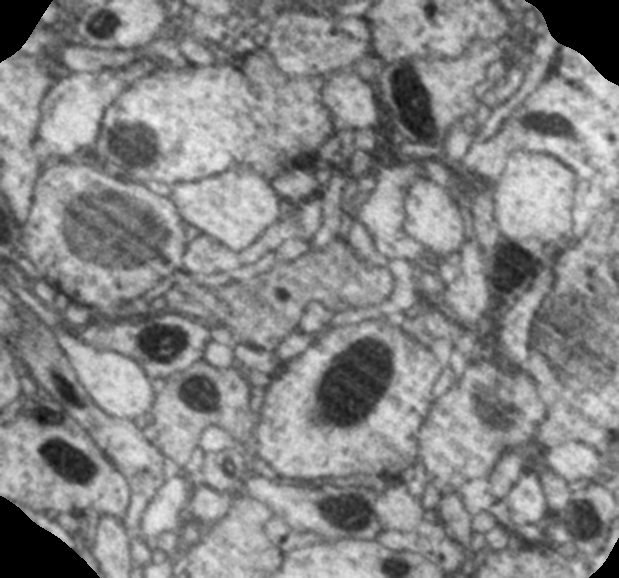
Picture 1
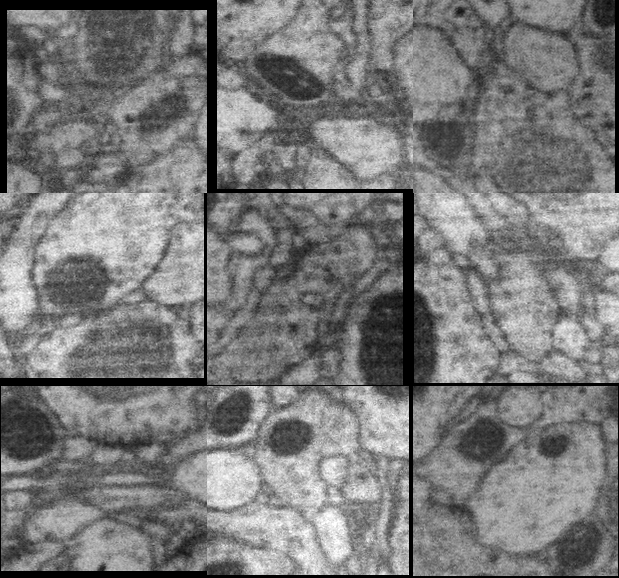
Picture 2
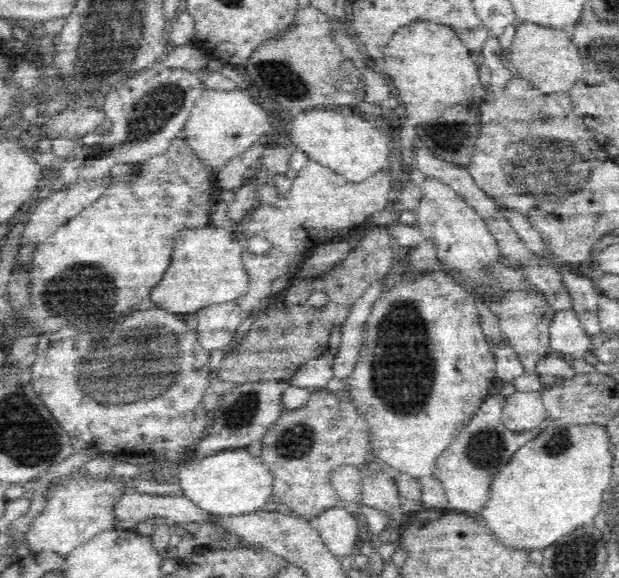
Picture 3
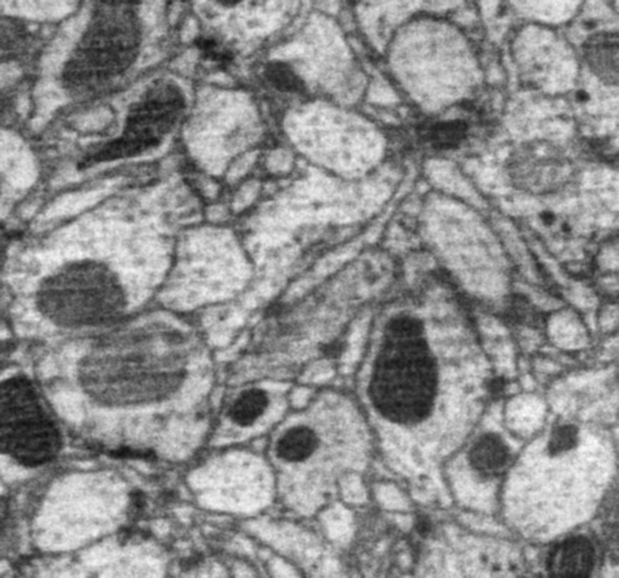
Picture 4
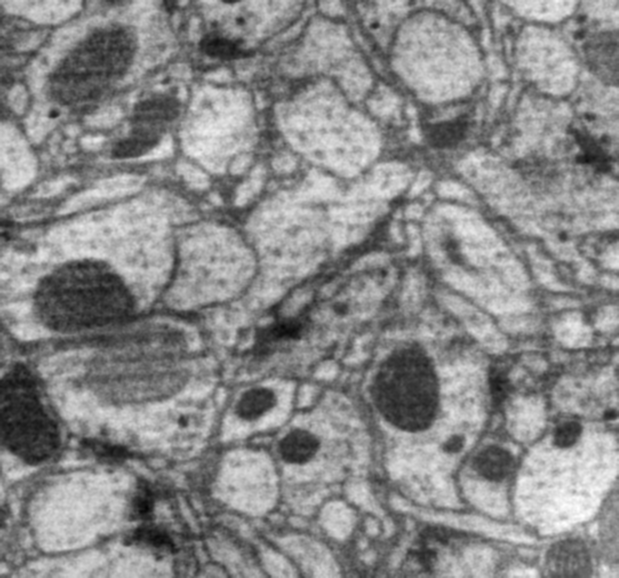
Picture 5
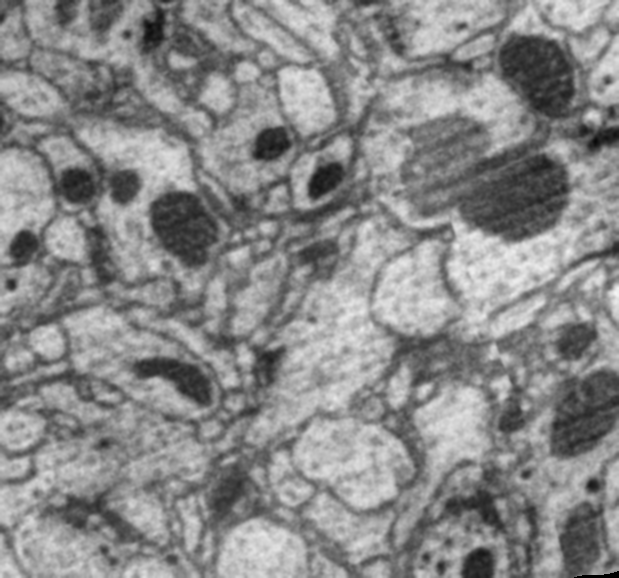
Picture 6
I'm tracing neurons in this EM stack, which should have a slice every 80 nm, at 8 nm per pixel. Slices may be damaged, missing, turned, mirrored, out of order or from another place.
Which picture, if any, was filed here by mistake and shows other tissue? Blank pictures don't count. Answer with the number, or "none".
none

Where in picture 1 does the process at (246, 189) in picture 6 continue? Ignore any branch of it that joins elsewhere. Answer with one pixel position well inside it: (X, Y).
(205, 395)

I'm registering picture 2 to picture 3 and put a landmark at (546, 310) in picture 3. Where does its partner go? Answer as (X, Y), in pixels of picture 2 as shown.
(547, 307)

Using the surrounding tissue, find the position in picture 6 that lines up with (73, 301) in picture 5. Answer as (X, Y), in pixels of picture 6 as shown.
(526, 195)

